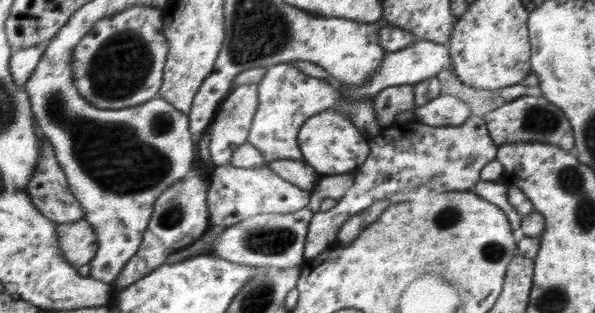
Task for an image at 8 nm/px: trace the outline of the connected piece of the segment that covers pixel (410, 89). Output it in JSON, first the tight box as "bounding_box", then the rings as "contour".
{"bounding_box":[372,84,415,131],"contour":[[[403,84],[386,87],[374,97],[372,104],[381,131],[386,130],[397,124],[396,117],[399,113],[415,109],[414,86]]]}

